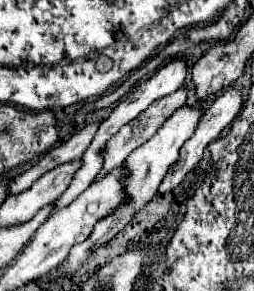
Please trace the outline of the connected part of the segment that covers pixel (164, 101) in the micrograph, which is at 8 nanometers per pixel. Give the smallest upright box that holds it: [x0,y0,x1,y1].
[94,87,186,181]

